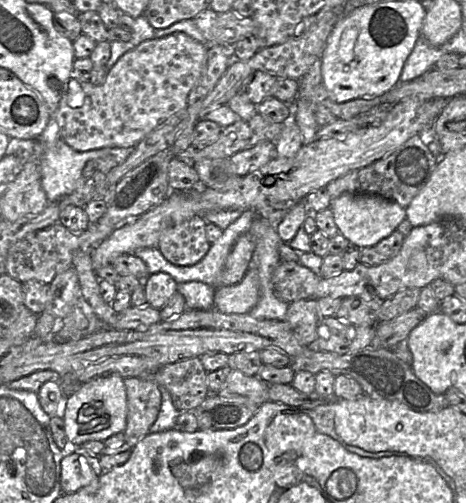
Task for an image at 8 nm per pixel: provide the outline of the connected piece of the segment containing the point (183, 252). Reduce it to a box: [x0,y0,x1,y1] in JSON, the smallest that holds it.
[158,215,211,266]

